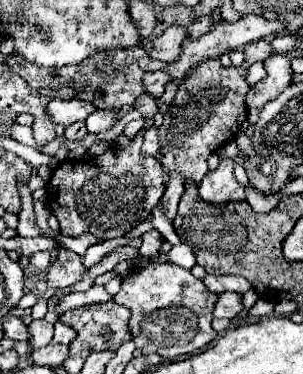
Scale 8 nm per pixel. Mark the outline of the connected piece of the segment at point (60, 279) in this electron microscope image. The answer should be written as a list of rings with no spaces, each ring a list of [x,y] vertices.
[[[60,247],[58,259],[50,267],[50,273],[48,273],[48,291],[44,293],[44,299],[50,299],[54,295],[54,291],[60,289],[60,287],[70,287],[70,285],[82,281],[86,271],[88,269],[84,267],[80,255]]]

